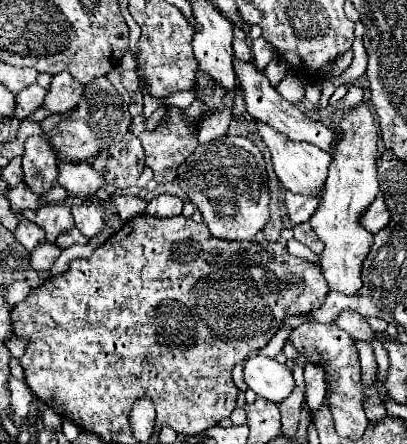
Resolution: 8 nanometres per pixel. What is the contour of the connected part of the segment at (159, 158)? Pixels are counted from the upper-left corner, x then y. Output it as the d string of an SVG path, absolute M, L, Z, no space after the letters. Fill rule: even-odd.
M169 106L167 108L167 114L169 114L169 122L161 128L157 128L157 130L153 130L153 132L149 132L145 126L143 126L143 122L145 122L145 118L143 116L137 116L133 122L131 122L131 132L135 132L135 136L141 140L141 144L143 144L143 148L145 148L145 164L153 170L153 174L155 174L155 180L159 182L159 184L167 184L167 182L171 182L171 180L175 180L177 178L177 168L179 168L179 164L183 164L185 160L187 160L187 156L197 148L197 128L193 128L191 124L187 124L183 118L181 118L181 112L183 110L179 110L179 108L175 108L175 106Z

